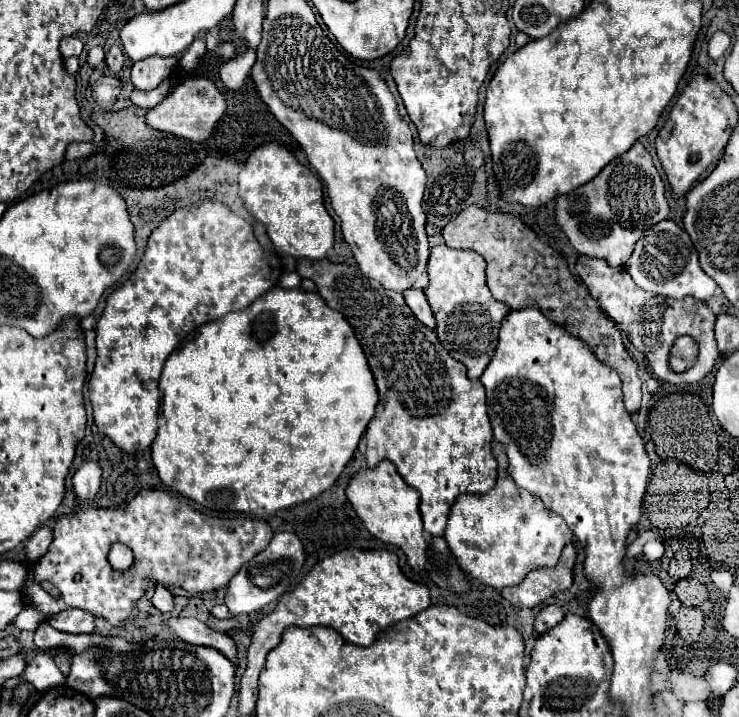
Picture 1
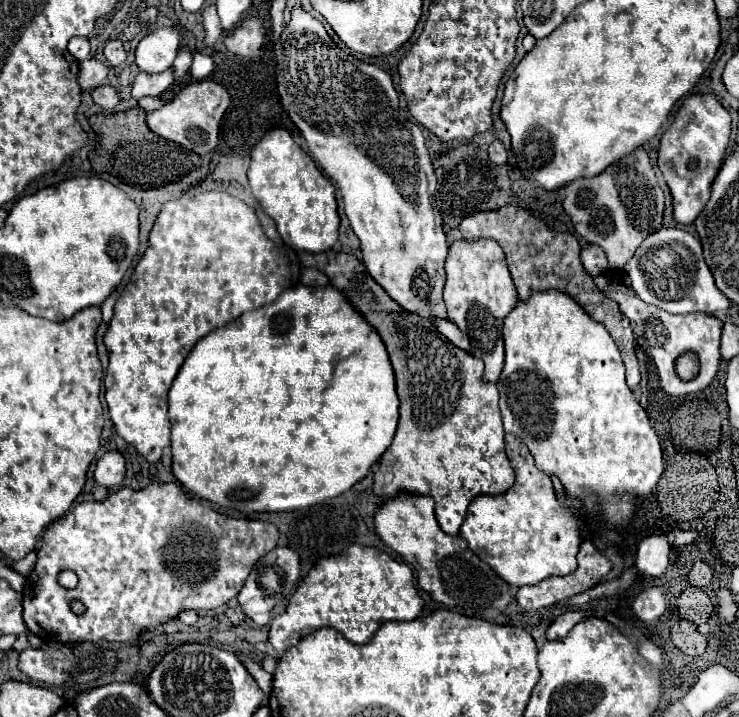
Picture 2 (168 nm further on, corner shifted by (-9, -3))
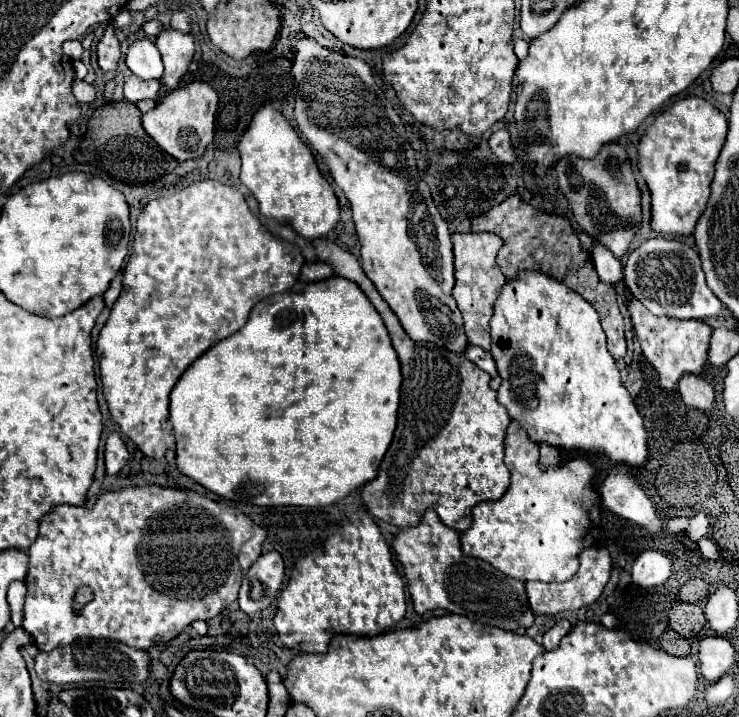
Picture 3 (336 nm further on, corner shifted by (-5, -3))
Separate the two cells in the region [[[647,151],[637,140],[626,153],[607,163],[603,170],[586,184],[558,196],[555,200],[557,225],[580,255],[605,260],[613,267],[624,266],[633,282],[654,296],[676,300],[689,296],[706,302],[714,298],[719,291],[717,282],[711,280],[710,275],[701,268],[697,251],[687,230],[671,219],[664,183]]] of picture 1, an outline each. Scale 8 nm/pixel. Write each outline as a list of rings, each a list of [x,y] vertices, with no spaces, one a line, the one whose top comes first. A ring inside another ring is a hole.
[[[637,140],[626,153],[607,163],[593,179],[574,191],[556,198],[557,225],[580,255],[605,260],[613,267],[625,266],[633,253],[635,243],[643,237],[647,229],[670,217],[670,206],[665,198],[664,183],[655,169],[652,156],[647,151]]]
[[[669,217],[647,229],[643,237],[635,243],[633,253],[625,264],[627,274],[641,289],[654,296],[684,299],[694,297],[706,302],[719,291],[717,282],[711,280],[699,262],[699,257],[687,230]]]

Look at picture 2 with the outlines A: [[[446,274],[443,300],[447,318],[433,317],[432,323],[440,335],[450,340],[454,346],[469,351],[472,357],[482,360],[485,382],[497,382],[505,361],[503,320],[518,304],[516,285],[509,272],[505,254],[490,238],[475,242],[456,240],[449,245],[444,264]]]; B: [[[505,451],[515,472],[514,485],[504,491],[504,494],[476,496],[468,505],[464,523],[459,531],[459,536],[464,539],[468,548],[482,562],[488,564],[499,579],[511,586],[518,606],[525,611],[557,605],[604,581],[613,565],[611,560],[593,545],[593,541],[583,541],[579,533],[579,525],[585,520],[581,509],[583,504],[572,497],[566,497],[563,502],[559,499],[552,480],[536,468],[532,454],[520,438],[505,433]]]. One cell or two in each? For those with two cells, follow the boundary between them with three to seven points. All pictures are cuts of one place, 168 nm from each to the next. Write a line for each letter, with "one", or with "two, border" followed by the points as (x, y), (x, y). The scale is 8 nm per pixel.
A: two, border (446, 318), (453, 322), (467, 336), (470, 351)
B: two, border (583, 541), (578, 546), (576, 567), (573, 571), (563, 575), (551, 575), (513, 590)

